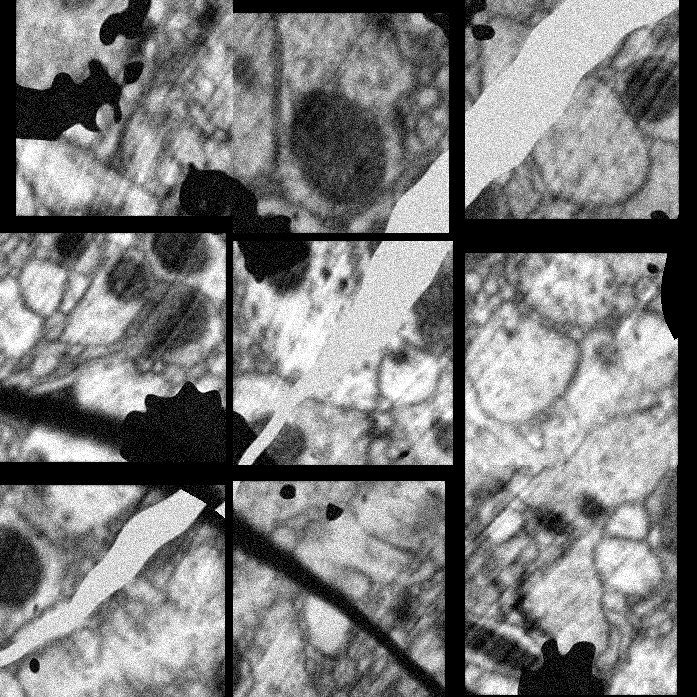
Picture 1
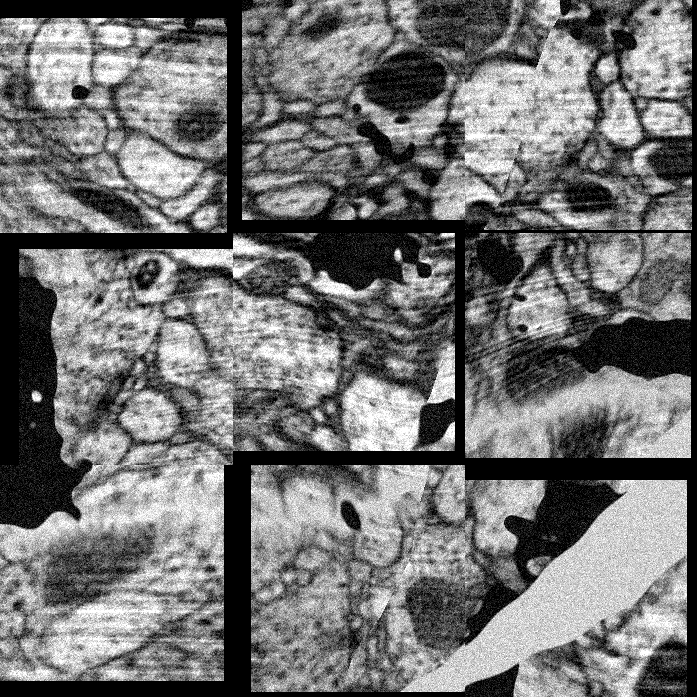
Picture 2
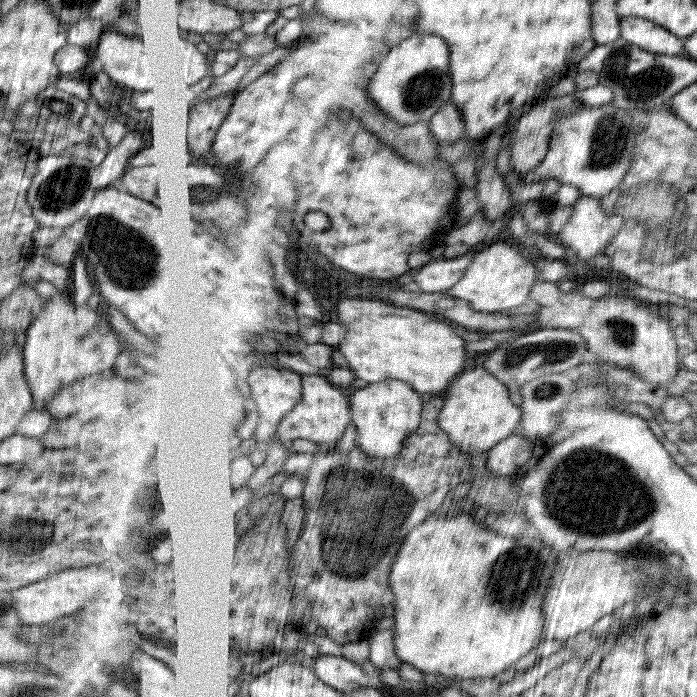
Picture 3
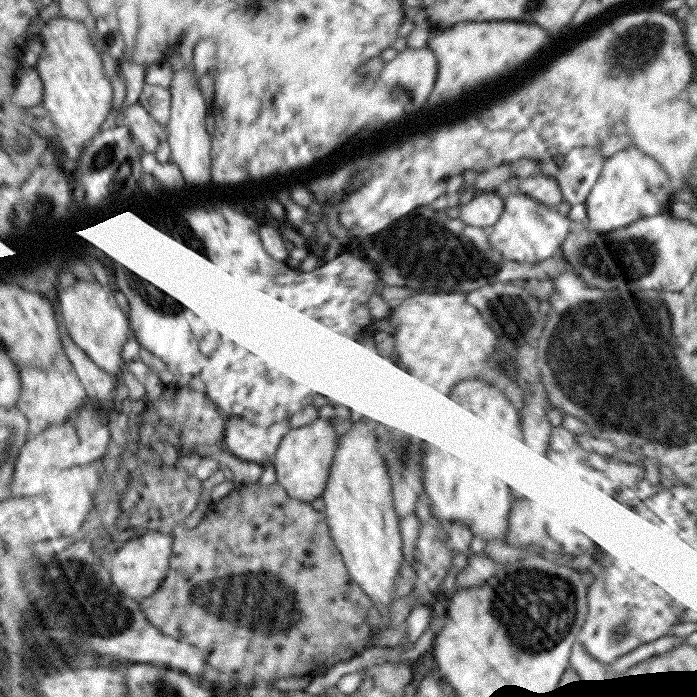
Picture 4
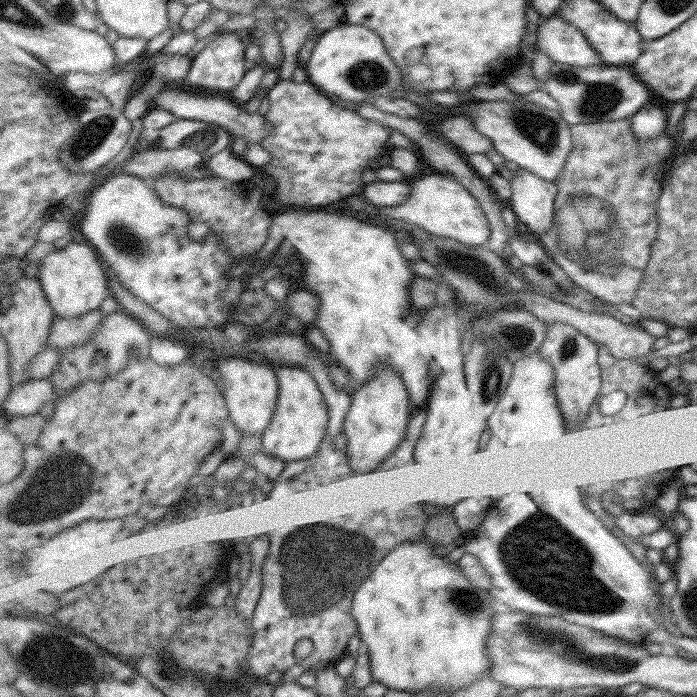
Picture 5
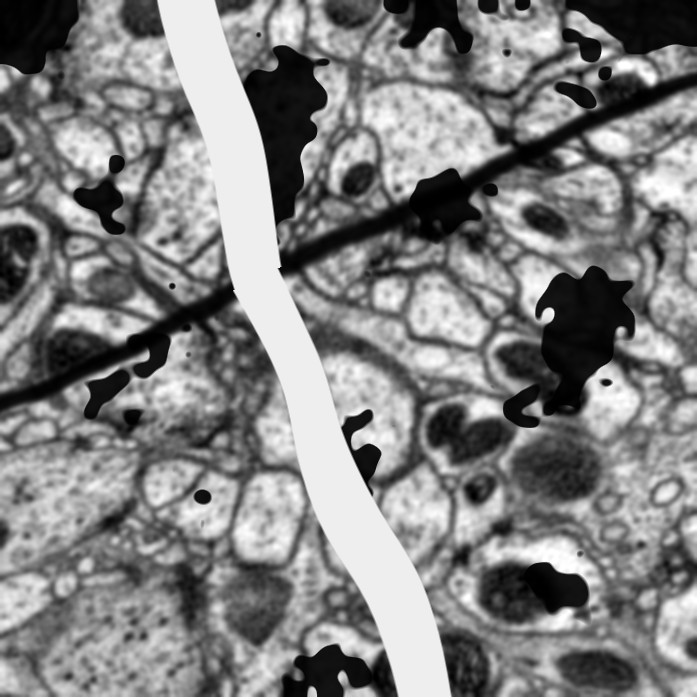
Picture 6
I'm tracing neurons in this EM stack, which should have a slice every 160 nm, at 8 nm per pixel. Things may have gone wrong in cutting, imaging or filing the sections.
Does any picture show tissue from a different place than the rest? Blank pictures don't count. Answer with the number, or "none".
1

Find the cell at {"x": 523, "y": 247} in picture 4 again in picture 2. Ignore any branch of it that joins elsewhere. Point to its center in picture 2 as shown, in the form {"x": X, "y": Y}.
{"x": 537, "y": 305}

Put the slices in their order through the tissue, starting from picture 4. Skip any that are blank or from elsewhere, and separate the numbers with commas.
4, 6, 3, 5, 2

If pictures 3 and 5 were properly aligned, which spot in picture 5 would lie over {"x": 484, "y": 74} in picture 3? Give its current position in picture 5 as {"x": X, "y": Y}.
{"x": 421, "y": 66}

